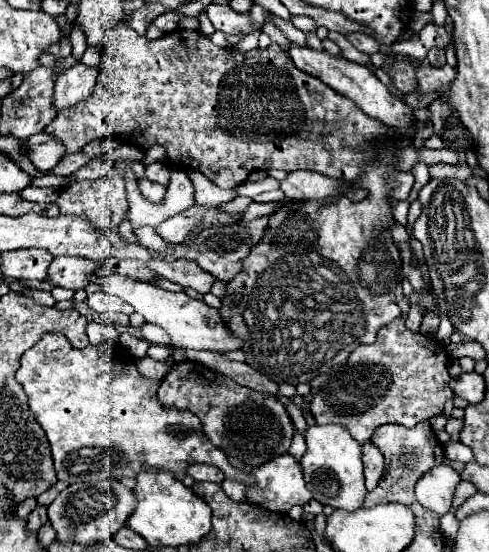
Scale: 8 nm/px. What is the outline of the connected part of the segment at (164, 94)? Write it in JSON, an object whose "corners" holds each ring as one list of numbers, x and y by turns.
{"corners":[[129,25,113,27,107,33,105,47,103,47,101,52,101,63,95,91,91,93,91,97,75,103,73,107,65,107,45,131,47,133,55,133,55,137,59,141,63,141,63,145,67,147,67,153,81,151,89,141,103,139,103,137,115,137,115,135,117,135,119,141,133,143,133,145,137,145,143,151,147,151,149,147,159,143,159,145,163,145,167,149,167,159,169,159,167,163,173,169,183,169,183,171,197,169,207,179,211,179,215,185,219,185,223,189,233,189,233,187,241,185,247,179,247,175,251,171,257,171,257,169,285,169,285,171,311,169,311,171,317,171,317,173,323,173,323,175,329,175,329,177,337,177,337,179,345,179,345,181,357,181,363,175,363,171,365,171,365,161,373,159,373,155,377,151,377,139,383,139,383,137,389,135,389,129,383,123,363,115,363,111,359,111,355,105,351,105,349,99,343,99,343,95,331,91,331,87,321,83,319,79,299,71,291,63,291,57,287,53,283,53,281,47,275,45,275,43,271,43,269,49,253,49,253,51,247,51,247,53,239,53,235,49,229,51,229,49,215,47,211,40,201,35,199,31,173,31,173,33,163,35,157,41,149,41,149,39,137,35]]}

